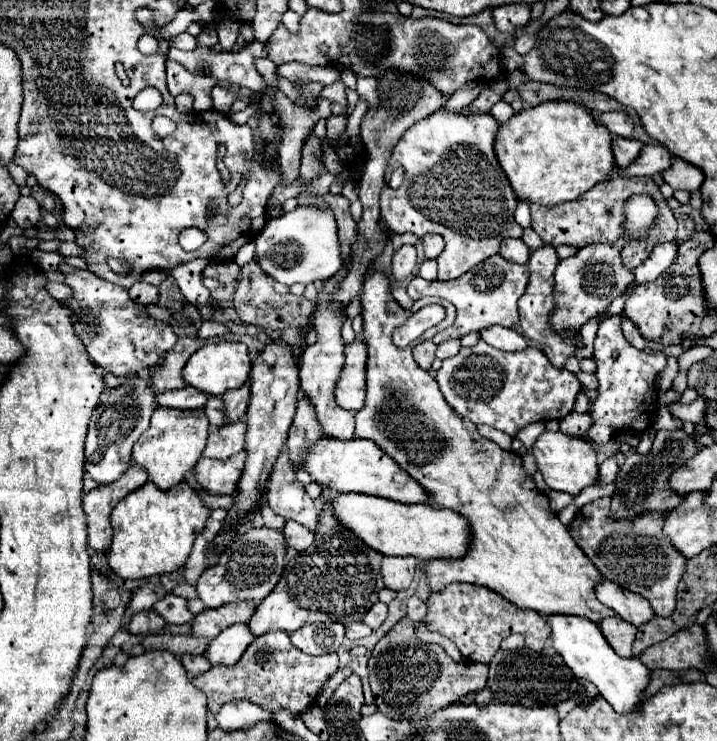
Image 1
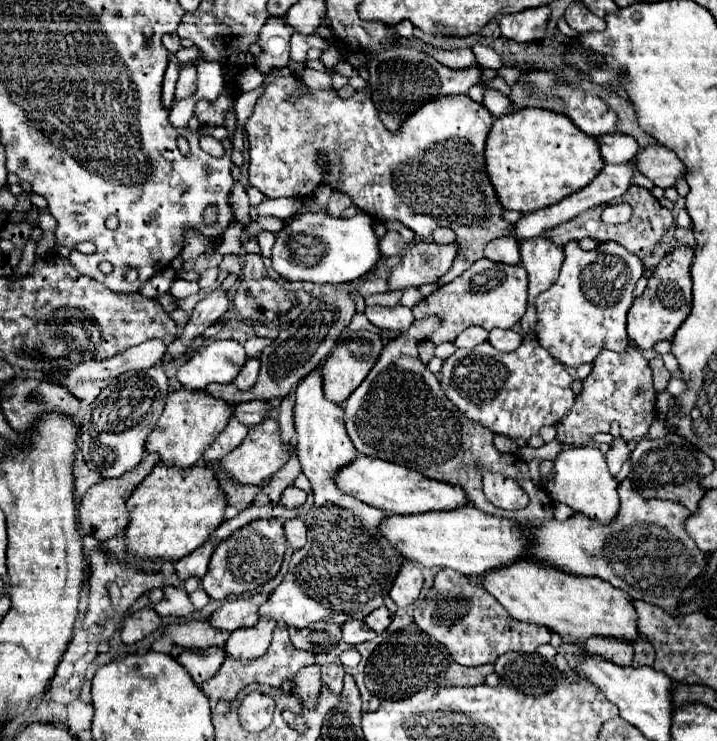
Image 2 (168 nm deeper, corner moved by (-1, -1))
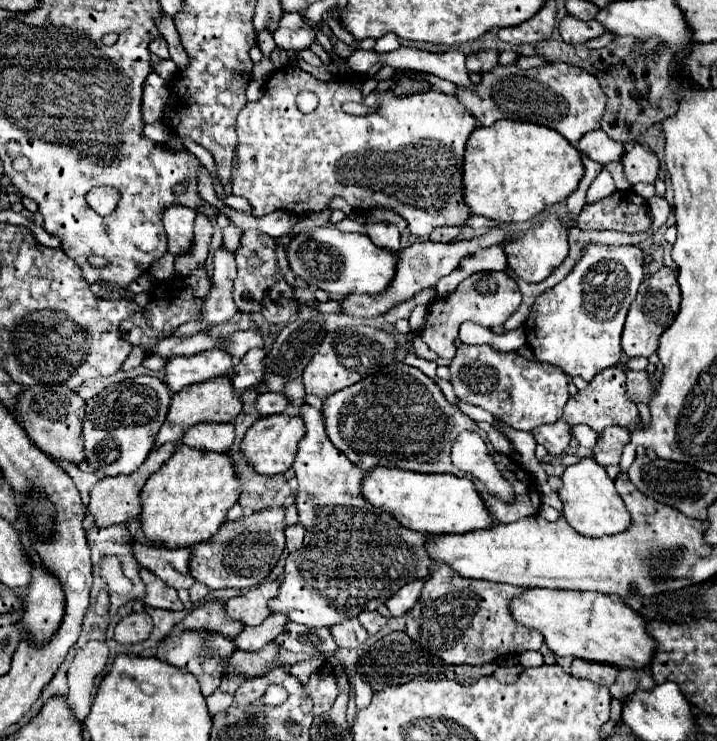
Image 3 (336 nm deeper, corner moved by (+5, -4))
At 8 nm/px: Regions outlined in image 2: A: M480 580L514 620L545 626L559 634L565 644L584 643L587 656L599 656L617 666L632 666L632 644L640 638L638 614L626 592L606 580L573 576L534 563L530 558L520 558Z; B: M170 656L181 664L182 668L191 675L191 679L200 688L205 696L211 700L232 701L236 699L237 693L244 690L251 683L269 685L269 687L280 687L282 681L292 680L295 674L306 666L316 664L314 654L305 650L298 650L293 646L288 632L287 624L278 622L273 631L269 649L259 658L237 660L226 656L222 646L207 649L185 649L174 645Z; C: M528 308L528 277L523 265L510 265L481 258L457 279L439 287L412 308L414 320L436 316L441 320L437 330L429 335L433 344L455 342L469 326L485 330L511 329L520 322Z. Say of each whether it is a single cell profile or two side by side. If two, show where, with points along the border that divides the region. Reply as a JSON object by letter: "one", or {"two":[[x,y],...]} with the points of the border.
{"A":{"two":[[583,642],[590,636],[604,636],[627,640],[631,644]]},"B":{"two":[[226,656],[216,673],[208,680],[199,684]]},"C":"one"}

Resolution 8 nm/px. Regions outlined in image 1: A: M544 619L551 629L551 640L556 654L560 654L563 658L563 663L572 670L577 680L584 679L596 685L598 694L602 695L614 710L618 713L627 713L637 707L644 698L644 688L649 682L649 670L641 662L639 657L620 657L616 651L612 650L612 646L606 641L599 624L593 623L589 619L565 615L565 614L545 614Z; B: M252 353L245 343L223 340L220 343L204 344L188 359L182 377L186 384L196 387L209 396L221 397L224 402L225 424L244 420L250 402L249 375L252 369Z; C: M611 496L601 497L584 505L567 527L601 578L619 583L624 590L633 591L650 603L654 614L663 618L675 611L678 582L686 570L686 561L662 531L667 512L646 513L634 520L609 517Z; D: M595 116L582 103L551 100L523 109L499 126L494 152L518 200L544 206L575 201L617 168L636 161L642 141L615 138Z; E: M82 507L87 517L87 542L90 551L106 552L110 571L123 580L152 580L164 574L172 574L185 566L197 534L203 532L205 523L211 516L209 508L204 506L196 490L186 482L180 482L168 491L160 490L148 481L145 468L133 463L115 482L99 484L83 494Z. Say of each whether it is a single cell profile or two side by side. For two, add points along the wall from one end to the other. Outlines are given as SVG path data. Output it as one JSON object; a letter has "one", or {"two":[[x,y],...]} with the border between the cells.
{"A":"one","B":{"two":[[248,382],[246,381],[234,389],[227,390],[220,396]]},"C":"one","D":{"two":[[614,137],[611,140],[611,150],[617,167]]},"E":{"two":[[149,482],[132,490],[111,511],[109,522],[112,538],[106,552]]}}

